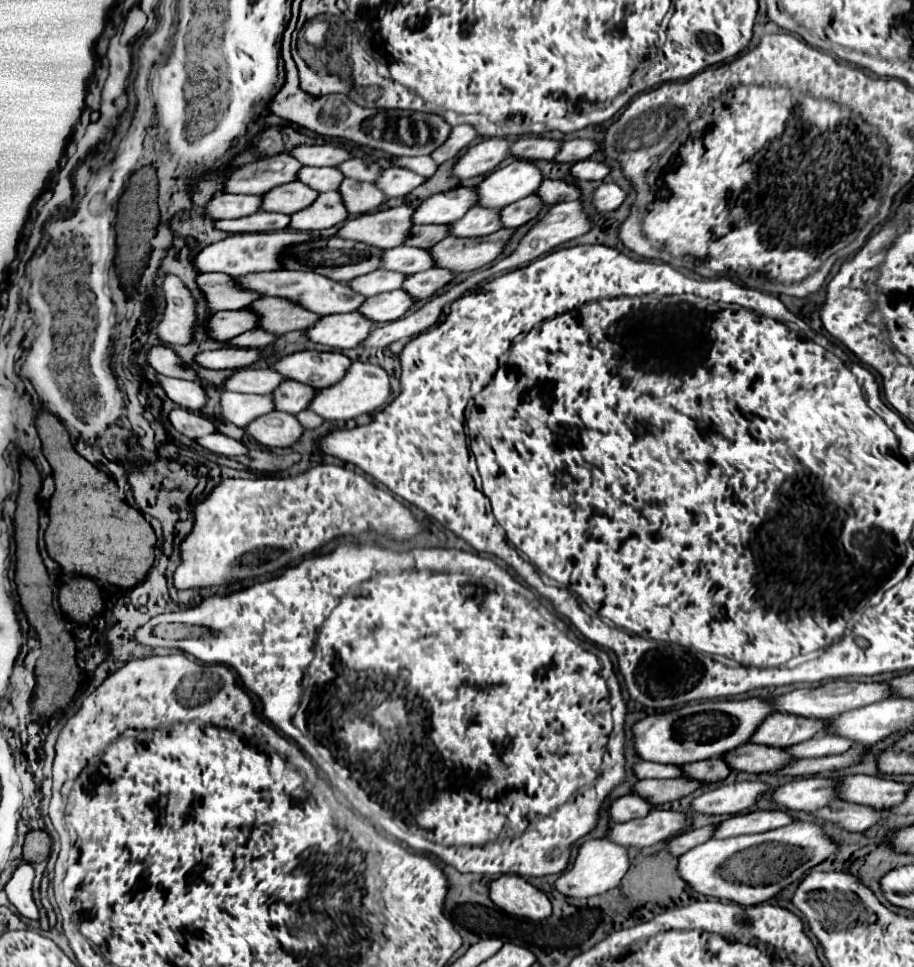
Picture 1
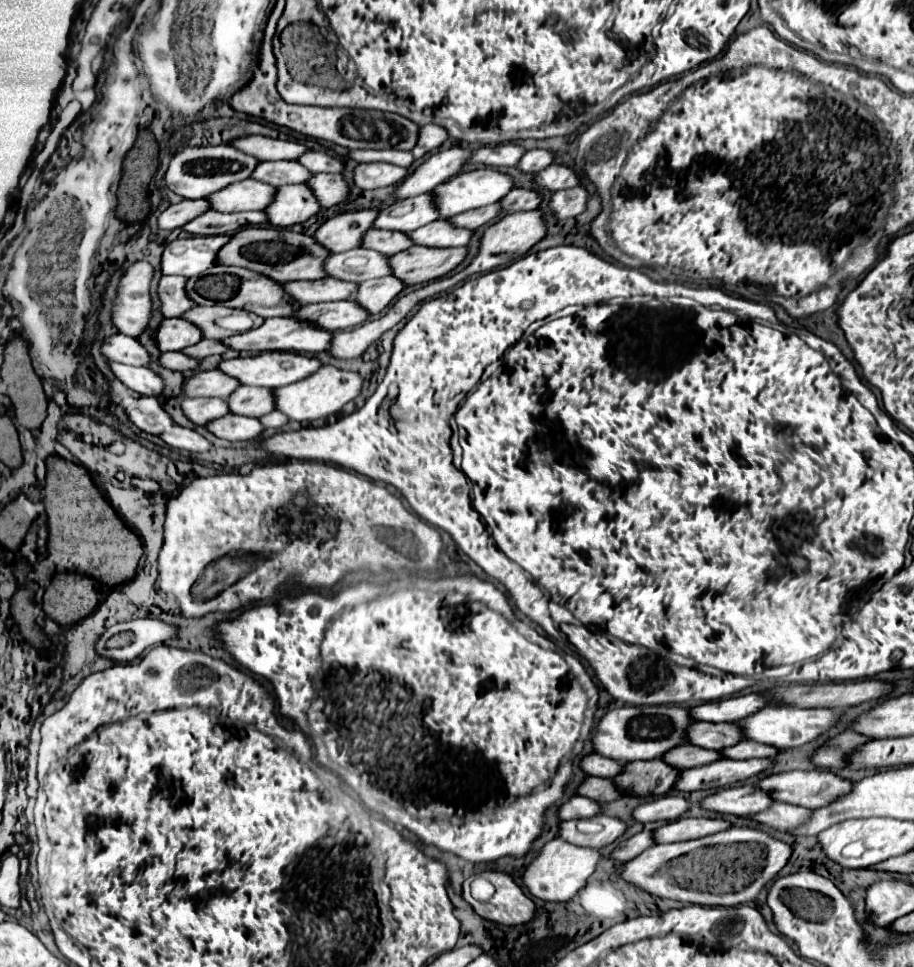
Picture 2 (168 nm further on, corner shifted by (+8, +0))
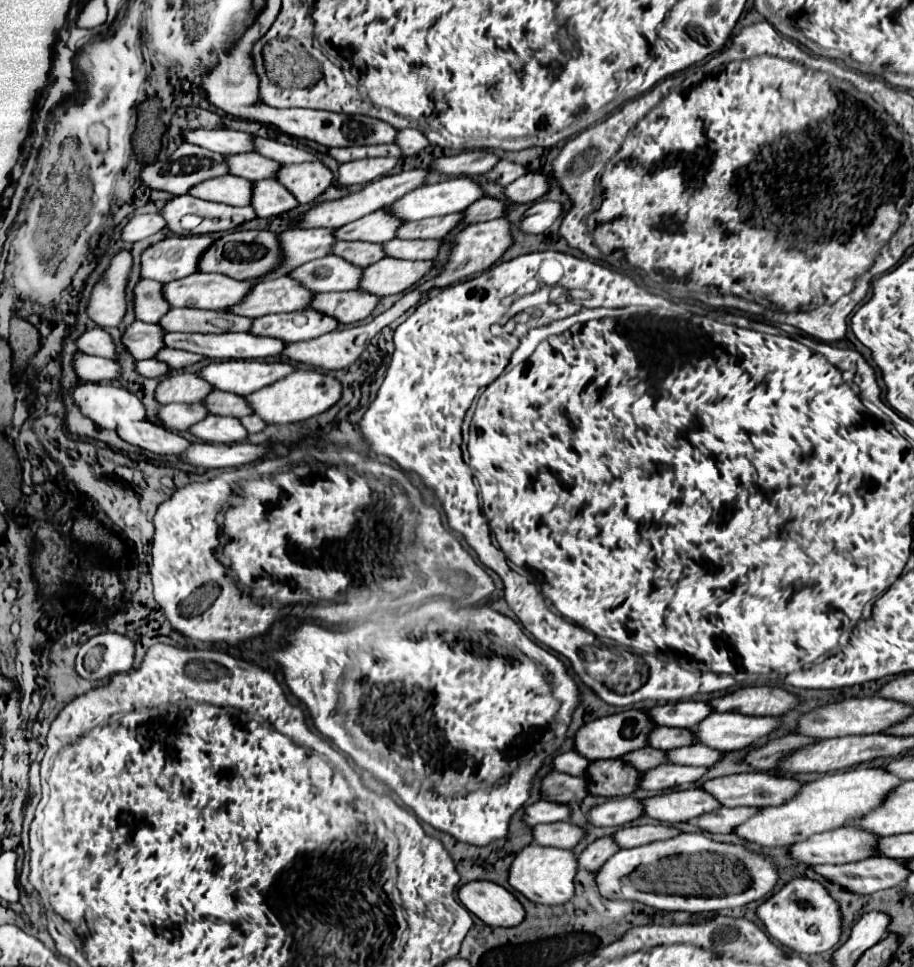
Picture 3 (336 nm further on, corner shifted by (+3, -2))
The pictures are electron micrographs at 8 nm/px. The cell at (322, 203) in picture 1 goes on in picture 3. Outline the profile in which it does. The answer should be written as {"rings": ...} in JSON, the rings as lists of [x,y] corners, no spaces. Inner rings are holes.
{"rings":[[[275,178],[257,180],[251,182],[251,186],[251,206],[259,218],[279,216],[297,208],[295,196],[291,196],[291,192],[287,192],[287,188],[283,188]]]}

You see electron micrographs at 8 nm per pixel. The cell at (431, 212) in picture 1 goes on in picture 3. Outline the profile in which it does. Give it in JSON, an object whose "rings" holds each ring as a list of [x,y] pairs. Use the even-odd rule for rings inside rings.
{"rings":[[[379,210],[379,212],[367,214],[359,220],[353,220],[349,224],[335,228],[333,236],[335,240],[347,240],[347,242],[359,240],[359,242],[383,244],[395,238],[395,228],[399,228],[399,220],[395,220],[385,210]]]}

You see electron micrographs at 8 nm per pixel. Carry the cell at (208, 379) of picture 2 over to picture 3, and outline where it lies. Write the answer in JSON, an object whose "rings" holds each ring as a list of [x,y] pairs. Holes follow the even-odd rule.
{"rings":[[[173,372],[165,376],[155,388],[155,400],[157,404],[169,404],[169,402],[193,404],[201,402],[203,396],[207,396],[207,392],[211,390],[213,388],[205,380],[199,380],[197,374]]]}

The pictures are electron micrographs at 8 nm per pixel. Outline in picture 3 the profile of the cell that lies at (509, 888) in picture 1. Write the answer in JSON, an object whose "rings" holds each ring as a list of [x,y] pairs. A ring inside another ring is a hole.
{"rings":[[[489,880],[461,886],[459,900],[489,926],[517,926],[525,918],[521,902],[503,886]]]}

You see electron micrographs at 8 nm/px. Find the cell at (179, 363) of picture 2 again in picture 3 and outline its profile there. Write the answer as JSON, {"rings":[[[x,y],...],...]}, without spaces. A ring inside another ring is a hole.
{"rings":[[[143,360],[143,362],[137,362],[135,364],[135,372],[139,376],[145,376],[145,378],[159,378],[163,374],[167,374],[167,366],[165,364],[157,364],[157,360]]]}

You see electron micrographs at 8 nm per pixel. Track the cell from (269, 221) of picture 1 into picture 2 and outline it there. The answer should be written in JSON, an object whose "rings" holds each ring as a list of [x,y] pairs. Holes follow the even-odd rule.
{"rings":[[[208,210],[206,214],[194,218],[182,226],[190,234],[198,236],[212,236],[212,234],[230,234],[230,228],[248,228],[248,226],[266,226],[268,216],[266,212],[236,212],[236,214],[222,214],[216,210]]]}

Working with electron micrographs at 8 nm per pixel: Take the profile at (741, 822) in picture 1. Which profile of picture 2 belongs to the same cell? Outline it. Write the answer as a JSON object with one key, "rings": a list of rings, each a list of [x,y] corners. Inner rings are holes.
{"rings":[[[680,818],[654,830],[654,838],[658,838],[658,844],[696,840],[696,838],[704,838],[706,834],[710,836],[728,830],[730,826],[732,824],[722,818]]]}

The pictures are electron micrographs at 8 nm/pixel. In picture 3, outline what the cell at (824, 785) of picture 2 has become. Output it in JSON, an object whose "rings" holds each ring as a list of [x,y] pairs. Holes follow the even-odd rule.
{"rings":[[[747,772],[733,774],[723,778],[713,778],[699,788],[711,794],[721,806],[763,806],[763,804],[783,804],[795,788],[799,788],[797,780],[773,776],[767,772]]]}

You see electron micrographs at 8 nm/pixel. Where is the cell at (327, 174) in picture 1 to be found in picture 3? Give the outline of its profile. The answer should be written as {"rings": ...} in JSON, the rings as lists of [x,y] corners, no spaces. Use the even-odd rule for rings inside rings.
{"rings":[[[241,152],[241,154],[225,154],[225,162],[229,168],[229,174],[245,178],[245,180],[263,180],[263,178],[275,178],[275,172],[281,164],[275,160],[269,160],[265,156],[259,156],[257,152]]]}

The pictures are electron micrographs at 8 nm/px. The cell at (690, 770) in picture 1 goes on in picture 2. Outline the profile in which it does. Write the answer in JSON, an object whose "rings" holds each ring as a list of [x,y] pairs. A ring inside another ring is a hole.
{"rings":[[[664,760],[650,762],[630,762],[626,764],[626,774],[614,778],[616,786],[634,796],[664,796],[672,792],[682,770],[668,766]]]}

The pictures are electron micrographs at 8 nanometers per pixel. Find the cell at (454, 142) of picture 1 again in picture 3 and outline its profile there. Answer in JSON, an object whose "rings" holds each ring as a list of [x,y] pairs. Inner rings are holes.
{"rings":[[[399,130],[395,136],[395,144],[399,146],[403,156],[413,156],[429,146],[427,138],[419,130]]]}

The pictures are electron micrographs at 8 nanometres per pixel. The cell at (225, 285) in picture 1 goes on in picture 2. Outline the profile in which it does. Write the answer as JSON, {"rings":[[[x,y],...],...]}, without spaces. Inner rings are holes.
{"rings":[[[162,276],[158,284],[158,296],[162,300],[164,318],[178,318],[190,308],[198,306],[186,292],[186,280],[182,276]]]}

